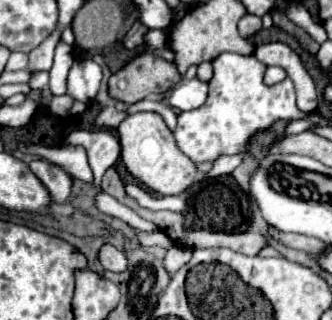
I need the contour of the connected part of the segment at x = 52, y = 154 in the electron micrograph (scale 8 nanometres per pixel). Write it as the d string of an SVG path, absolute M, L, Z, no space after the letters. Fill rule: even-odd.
M20 145L20 151L42 155L48 161L56 163L58 167L66 169L72 177L76 177L76 179L80 179L84 183L92 183L92 171L90 171L84 147L52 149L52 147L40 147L40 145Z

